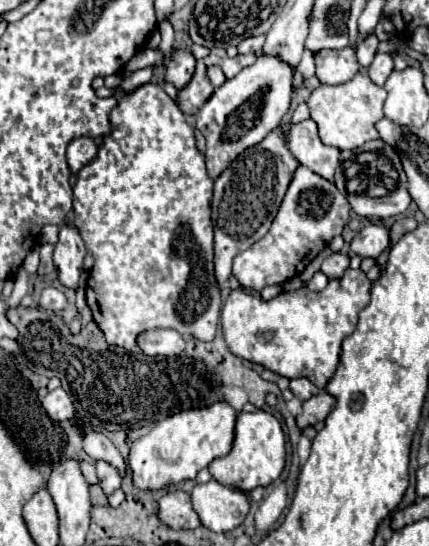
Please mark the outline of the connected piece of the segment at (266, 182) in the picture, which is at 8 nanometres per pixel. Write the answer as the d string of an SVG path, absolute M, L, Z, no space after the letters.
M273 130L259 144L245 150L215 180L215 194L213 194L215 258L213 258L213 264L215 264L215 278L219 286L231 276L233 258L267 234L297 168L299 168L299 162L283 144L281 134Z

